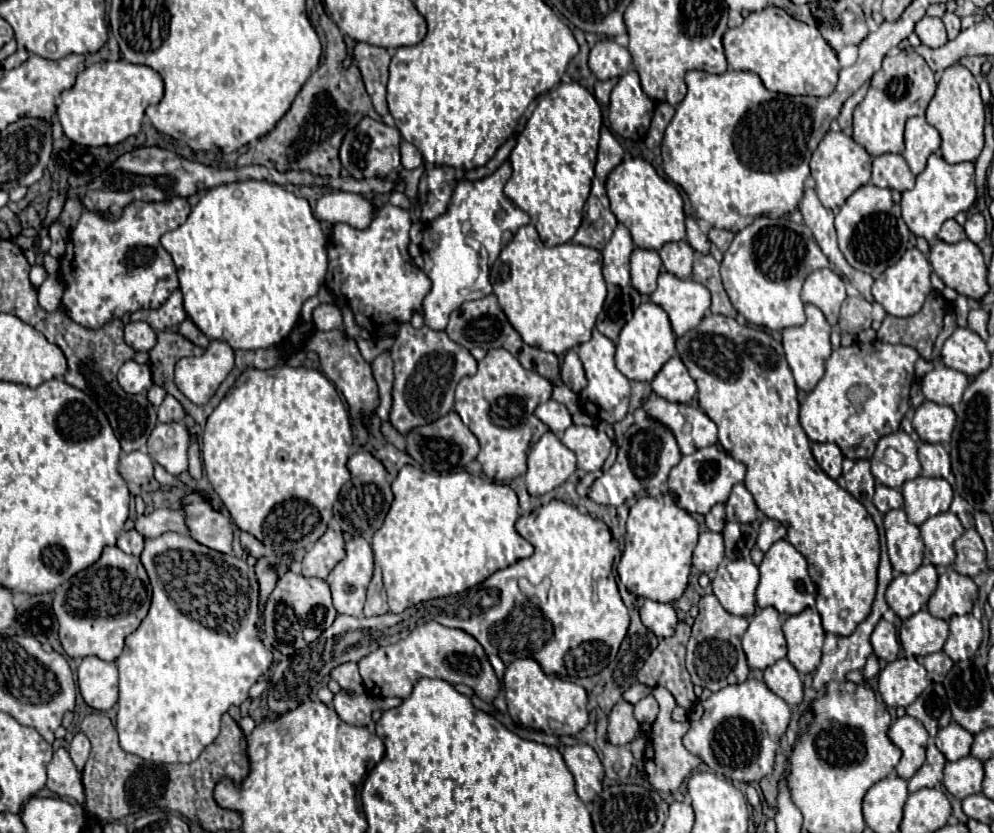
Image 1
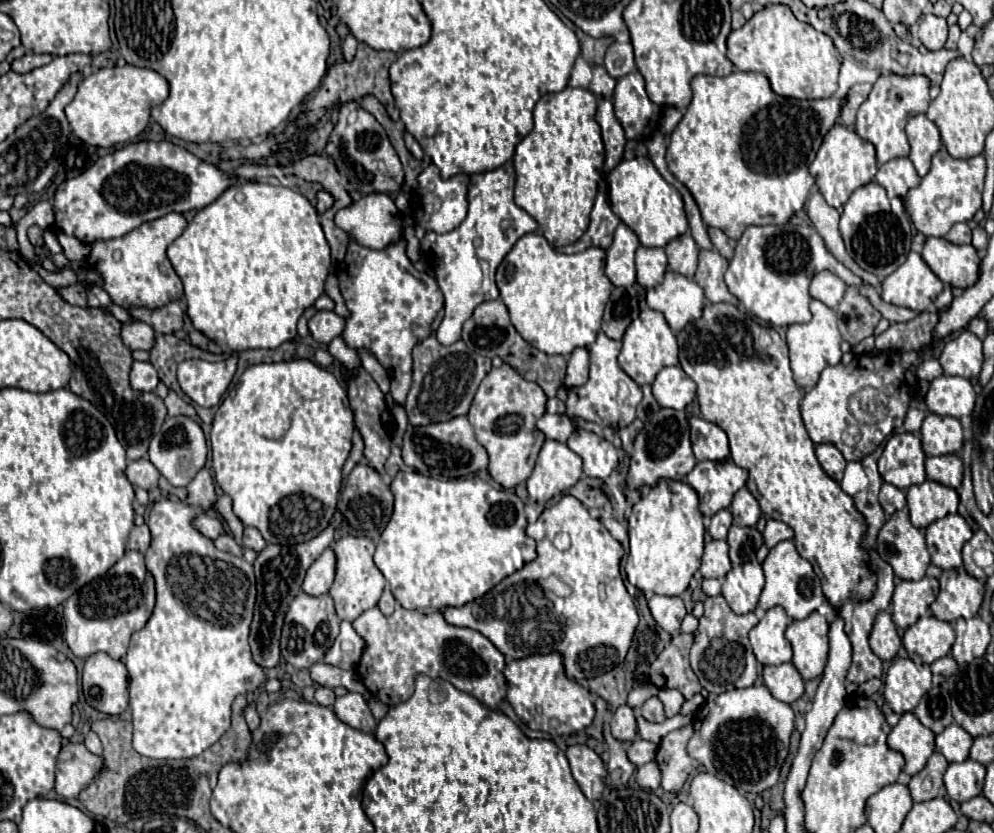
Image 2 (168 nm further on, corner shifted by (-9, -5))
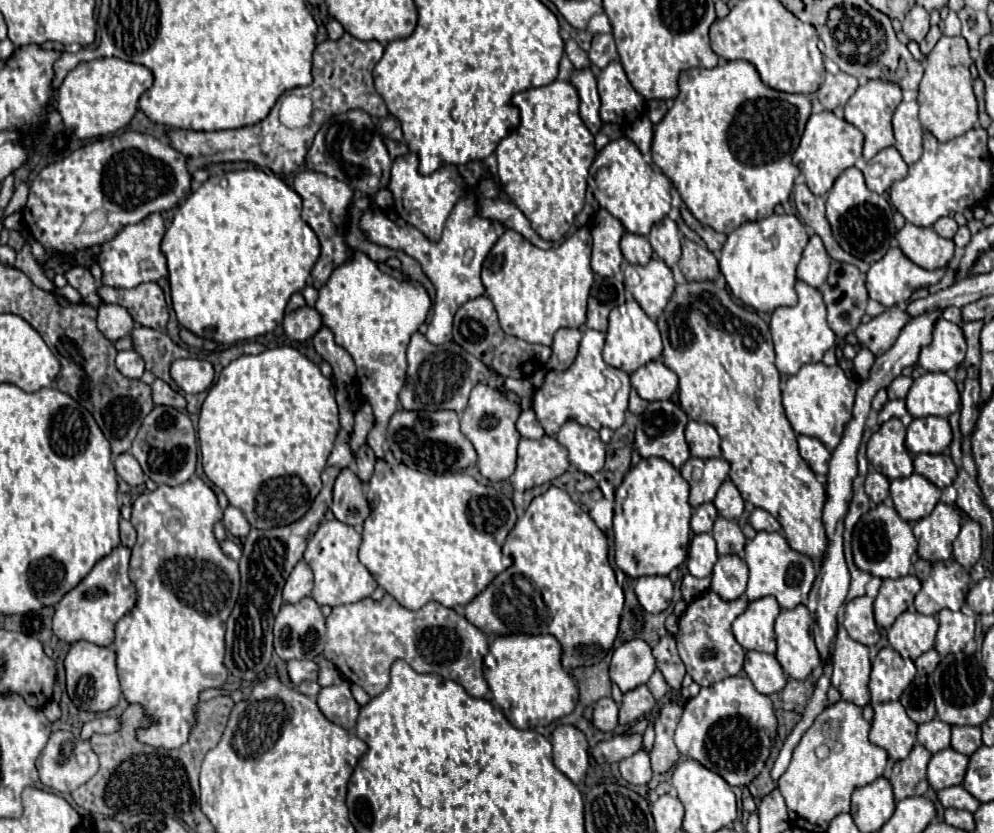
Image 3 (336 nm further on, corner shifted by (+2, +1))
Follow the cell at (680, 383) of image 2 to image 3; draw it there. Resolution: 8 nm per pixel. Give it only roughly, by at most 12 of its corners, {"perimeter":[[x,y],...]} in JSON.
{"perimeter":[[662,359],[630,375],[646,401],[670,399],[678,389],[676,373]]}

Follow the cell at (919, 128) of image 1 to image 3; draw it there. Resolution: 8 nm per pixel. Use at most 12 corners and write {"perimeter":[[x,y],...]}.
{"perimeter":[[902,101],[892,117],[906,165],[922,155],[918,103]]}

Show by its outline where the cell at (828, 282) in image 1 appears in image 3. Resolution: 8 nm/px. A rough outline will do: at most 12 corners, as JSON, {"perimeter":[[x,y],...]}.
{"perimeter":[[812,235],[798,263],[798,279],[818,289],[832,259]]}

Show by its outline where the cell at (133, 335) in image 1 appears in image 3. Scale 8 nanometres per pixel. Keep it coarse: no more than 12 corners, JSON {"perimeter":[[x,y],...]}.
{"perimeter":[[102,303],[98,329],[114,343],[132,333],[124,307]]}

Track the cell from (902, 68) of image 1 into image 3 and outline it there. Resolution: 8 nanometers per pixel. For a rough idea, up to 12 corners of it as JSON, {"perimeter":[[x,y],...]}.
{"perimeter":[[898,83],[860,85],[844,119],[864,133],[864,159],[894,145]]}

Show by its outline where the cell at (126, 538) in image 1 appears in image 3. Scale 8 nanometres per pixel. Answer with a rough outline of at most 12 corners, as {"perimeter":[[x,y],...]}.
{"perimeter":[[120,521],[122,545],[136,543],[136,531],[130,521]]}

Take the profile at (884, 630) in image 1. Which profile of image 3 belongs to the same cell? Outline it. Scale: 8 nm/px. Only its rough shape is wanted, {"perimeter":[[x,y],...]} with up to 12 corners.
{"perimeter":[[858,597],[844,607],[852,639],[874,647],[880,639],[874,601]]}

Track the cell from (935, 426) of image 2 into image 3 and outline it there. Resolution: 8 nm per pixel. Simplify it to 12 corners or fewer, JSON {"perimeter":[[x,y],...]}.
{"perimeter":[[918,417],[906,449],[942,453],[952,441],[944,417]]}

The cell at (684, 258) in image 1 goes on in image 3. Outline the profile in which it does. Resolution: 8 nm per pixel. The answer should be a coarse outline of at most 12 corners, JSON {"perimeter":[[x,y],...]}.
{"perimeter":[[674,219],[656,223],[648,235],[654,253],[668,265],[682,257]]}

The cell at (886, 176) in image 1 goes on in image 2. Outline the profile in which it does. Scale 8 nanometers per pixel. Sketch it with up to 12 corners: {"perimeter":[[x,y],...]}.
{"perimeter":[[909,157],[879,167],[875,181],[889,197],[921,183]]}

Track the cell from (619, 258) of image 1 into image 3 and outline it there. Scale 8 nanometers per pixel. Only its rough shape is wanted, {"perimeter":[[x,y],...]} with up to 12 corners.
{"perimeter":[[600,209],[590,225],[592,271],[620,271],[622,223]]}

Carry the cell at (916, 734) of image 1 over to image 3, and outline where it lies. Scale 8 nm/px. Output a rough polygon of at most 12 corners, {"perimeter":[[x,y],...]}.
{"perimeter":[[900,701],[874,705],[870,741],[902,761],[918,725]]}

